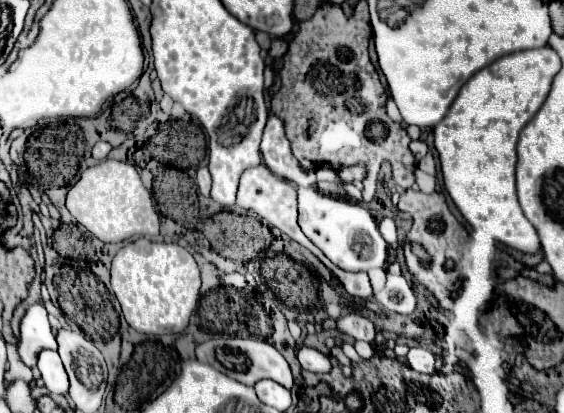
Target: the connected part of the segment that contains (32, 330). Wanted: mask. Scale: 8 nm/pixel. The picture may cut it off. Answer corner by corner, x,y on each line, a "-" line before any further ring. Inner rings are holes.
32,305
20,323
18,353
28,367
34,367
42,349
56,349
56,337
52,335
48,313
42,305

